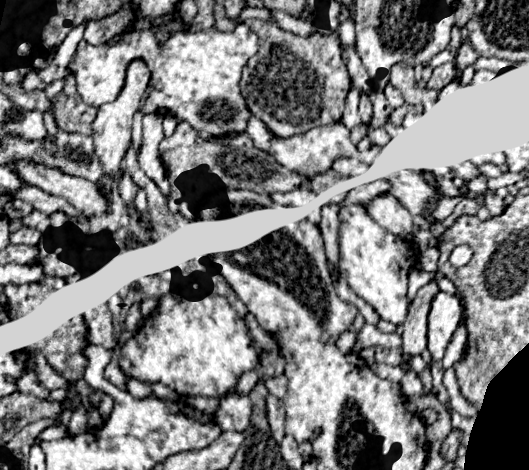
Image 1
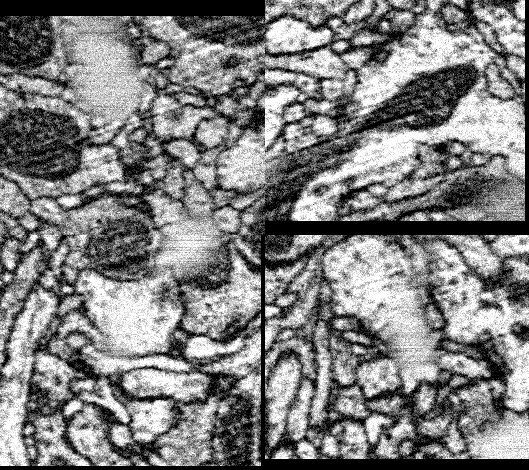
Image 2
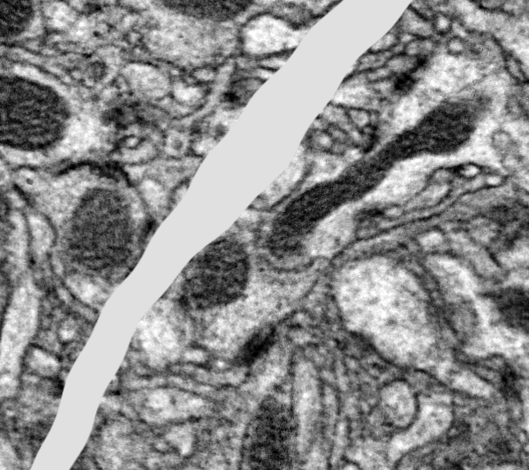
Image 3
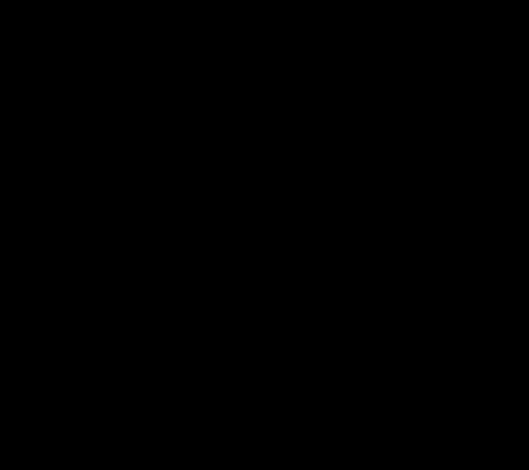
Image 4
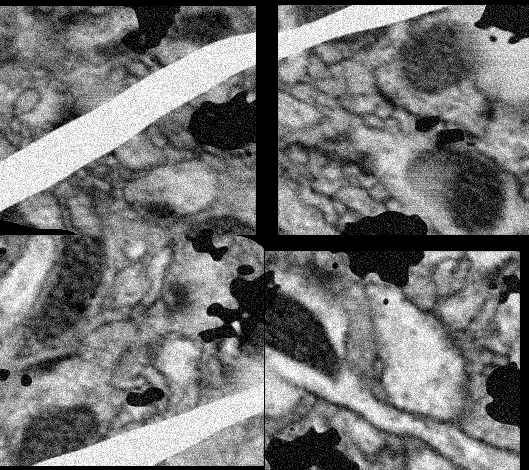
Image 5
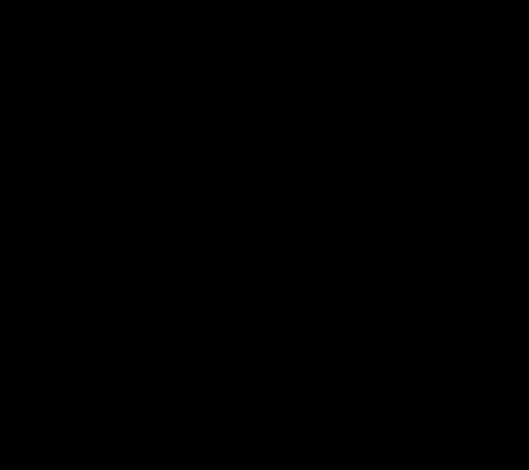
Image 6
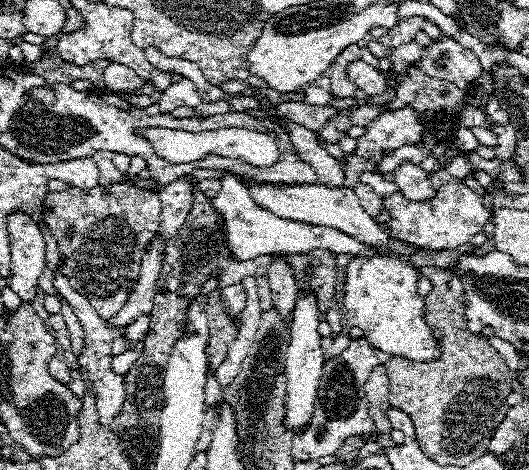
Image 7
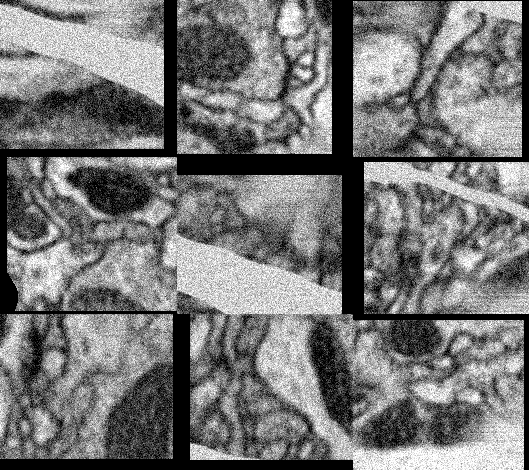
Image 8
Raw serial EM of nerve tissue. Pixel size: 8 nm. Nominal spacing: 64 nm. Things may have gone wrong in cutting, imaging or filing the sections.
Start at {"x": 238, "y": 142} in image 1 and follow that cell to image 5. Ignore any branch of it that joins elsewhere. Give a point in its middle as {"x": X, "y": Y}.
{"x": 63, "y": 406}

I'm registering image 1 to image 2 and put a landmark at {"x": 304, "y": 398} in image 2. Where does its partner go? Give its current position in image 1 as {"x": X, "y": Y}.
{"x": 79, "y": 219}

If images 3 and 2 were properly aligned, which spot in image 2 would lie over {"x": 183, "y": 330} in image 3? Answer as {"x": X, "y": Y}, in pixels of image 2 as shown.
{"x": 164, "y": 315}

